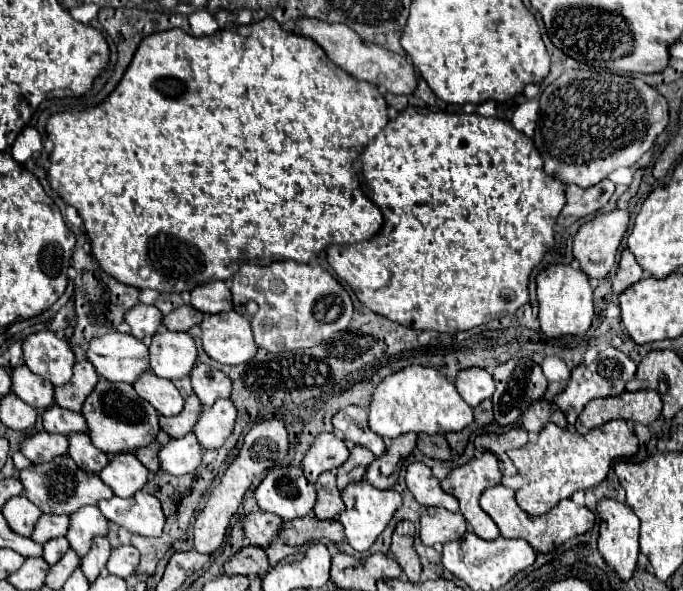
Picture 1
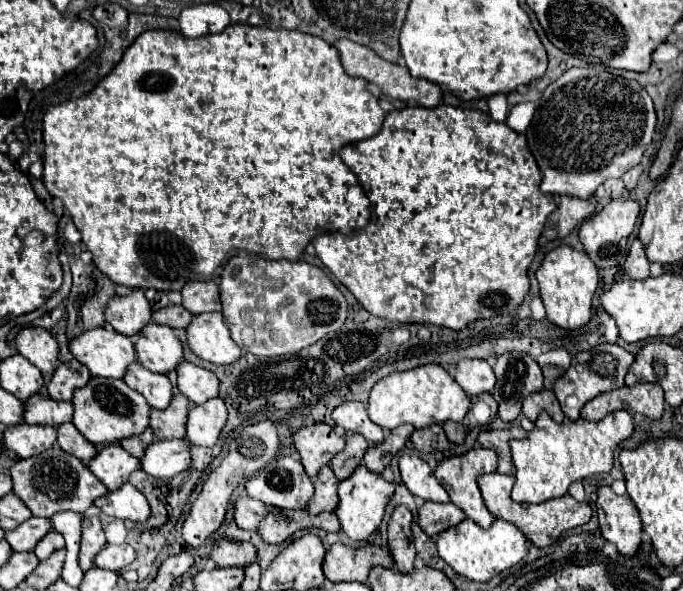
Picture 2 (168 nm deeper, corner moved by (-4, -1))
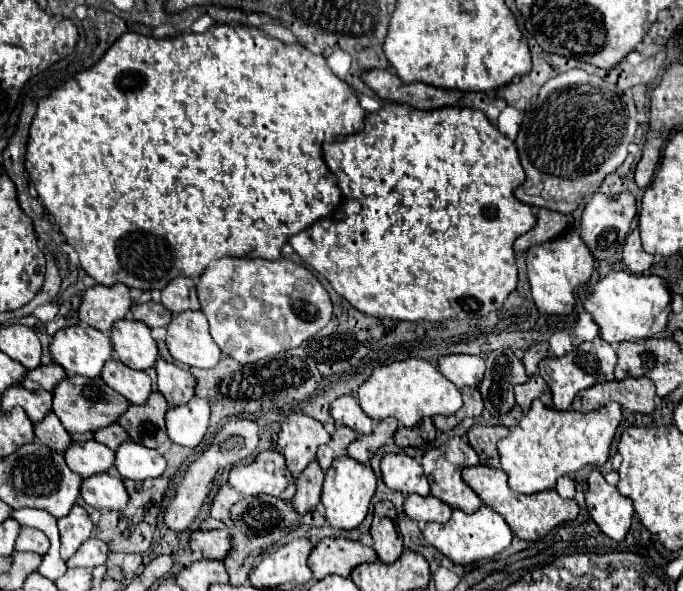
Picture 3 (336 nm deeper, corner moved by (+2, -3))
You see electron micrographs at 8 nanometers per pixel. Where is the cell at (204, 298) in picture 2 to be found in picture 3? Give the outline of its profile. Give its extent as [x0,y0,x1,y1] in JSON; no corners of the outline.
[162,277,200,315]

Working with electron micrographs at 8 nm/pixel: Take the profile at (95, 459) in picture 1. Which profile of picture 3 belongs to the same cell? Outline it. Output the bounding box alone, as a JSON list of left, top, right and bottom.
[34,413,72,453]

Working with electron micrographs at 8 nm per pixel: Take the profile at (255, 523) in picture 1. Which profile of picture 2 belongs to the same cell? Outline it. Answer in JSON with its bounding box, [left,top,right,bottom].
[234,497,266,531]

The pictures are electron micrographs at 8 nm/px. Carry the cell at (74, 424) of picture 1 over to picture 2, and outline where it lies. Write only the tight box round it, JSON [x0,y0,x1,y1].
[22,393,72,427]

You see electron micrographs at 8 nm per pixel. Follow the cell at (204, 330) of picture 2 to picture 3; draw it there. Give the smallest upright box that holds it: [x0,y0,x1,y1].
[166,311,220,369]

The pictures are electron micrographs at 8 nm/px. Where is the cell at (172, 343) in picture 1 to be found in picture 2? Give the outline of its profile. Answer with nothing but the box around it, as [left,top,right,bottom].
[134,323,182,373]

